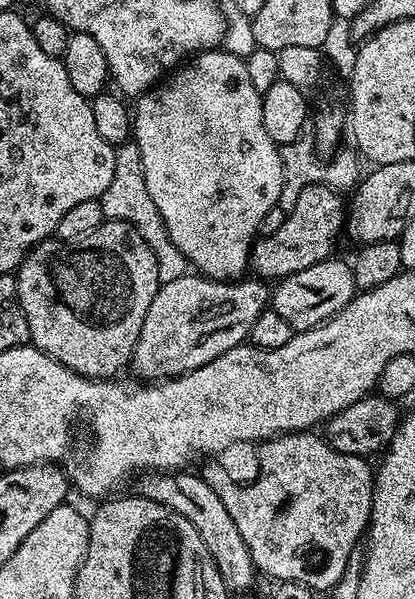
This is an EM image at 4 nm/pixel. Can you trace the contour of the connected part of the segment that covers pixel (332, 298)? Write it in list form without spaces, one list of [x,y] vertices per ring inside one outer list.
[[[338,259],[320,261],[315,267],[307,267],[307,271],[295,271],[291,275],[280,278],[276,282],[277,290],[271,293],[271,307],[287,323],[291,323],[294,331],[314,329],[316,325],[324,325],[333,317],[348,301],[355,296],[353,283],[353,270]]]

